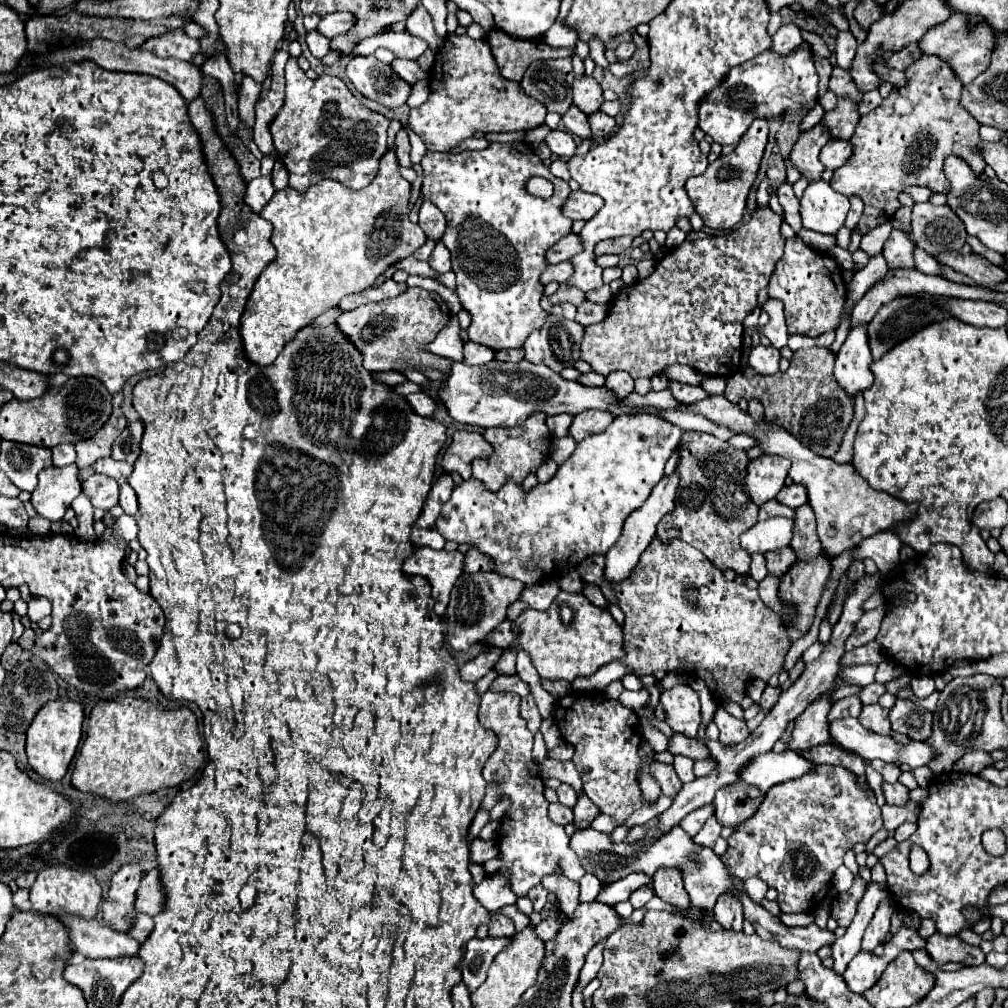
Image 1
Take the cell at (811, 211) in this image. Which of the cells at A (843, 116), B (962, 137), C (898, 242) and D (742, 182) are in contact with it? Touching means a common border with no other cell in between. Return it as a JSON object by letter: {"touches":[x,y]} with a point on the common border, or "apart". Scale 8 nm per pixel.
{"A":"apart","B":{"touches":[836,190]},"C":"apart","D":"apart"}

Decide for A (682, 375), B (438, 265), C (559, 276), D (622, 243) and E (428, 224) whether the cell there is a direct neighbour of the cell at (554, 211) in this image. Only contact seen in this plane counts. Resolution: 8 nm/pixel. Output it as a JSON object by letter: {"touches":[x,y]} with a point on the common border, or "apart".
{"A":"apart","B":{"touches":[448,251]},"C":{"touches":[540,275]},"D":"apart","E":{"touches":[440,211]}}

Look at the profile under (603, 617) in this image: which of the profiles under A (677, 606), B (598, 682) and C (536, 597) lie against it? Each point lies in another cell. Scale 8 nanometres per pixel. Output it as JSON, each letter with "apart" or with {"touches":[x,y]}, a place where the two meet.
{"A":{"touches":[622,643]},"B":{"touches":[596,670]},"C":{"touches":[548,608]}}

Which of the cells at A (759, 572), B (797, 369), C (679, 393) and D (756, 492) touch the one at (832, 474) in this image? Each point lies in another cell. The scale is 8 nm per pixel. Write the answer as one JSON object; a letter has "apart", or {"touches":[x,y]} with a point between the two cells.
{"A":"apart","B":{"touches":[796,439]},"C":{"touches":[699,401]},"D":{"touches":[784,457]}}

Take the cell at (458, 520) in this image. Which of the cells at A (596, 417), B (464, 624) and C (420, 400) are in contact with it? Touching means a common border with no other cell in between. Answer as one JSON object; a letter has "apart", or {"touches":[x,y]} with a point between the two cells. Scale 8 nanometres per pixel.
{"A":{"touches":[596,432]},"B":{"touches":[510,577]},"C":"apart"}

